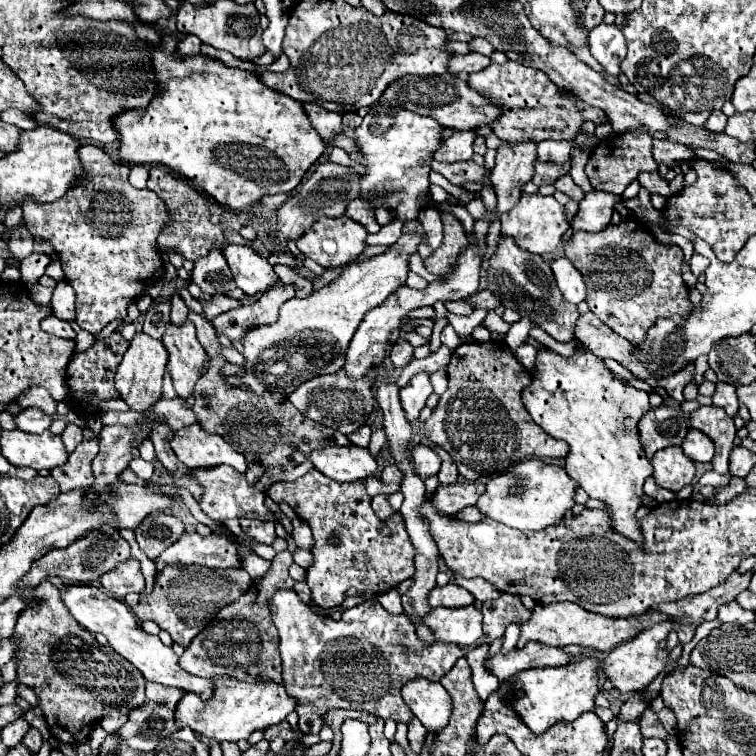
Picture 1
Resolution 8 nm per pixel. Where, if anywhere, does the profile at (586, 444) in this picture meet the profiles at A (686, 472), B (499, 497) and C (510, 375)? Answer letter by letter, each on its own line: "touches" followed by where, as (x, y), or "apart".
A: touches (652, 466)
B: touches (572, 477)
C: touches (536, 423)

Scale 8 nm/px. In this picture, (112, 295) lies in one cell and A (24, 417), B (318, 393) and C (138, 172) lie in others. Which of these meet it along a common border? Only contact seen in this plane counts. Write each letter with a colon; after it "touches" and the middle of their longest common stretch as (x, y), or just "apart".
A: apart
B: apart
C: touches (133, 185)

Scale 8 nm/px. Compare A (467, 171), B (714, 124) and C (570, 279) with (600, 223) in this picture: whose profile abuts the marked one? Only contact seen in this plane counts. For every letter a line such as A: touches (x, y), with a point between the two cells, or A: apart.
A: apart
B: apart
C: apart

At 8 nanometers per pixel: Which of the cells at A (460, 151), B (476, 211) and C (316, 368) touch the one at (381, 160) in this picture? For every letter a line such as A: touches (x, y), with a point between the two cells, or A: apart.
A: touches (437, 148)
B: touches (467, 211)
C: touches (395, 240)

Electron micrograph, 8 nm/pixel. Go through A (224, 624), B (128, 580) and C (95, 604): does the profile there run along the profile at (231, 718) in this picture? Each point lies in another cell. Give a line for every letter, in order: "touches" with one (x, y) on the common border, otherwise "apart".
A: touches (248, 681)
B: apart
C: touches (200, 695)

